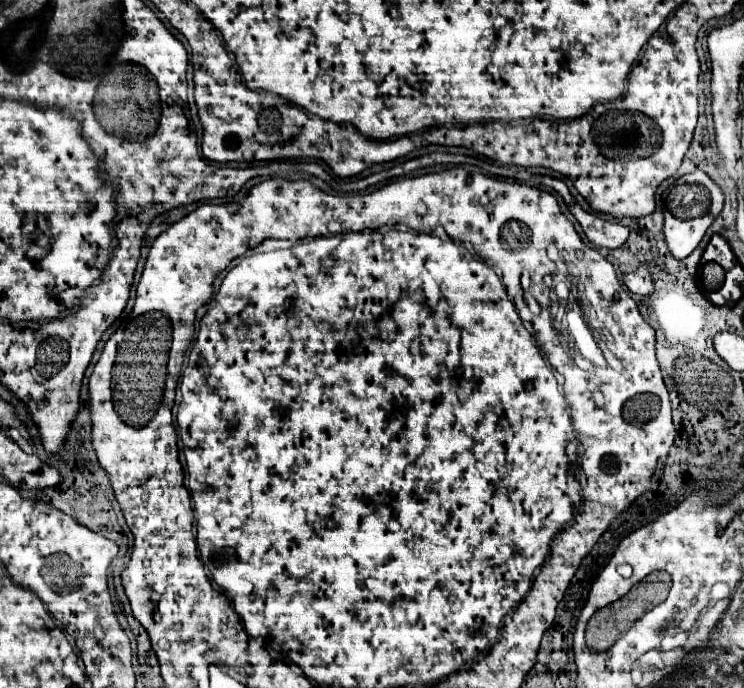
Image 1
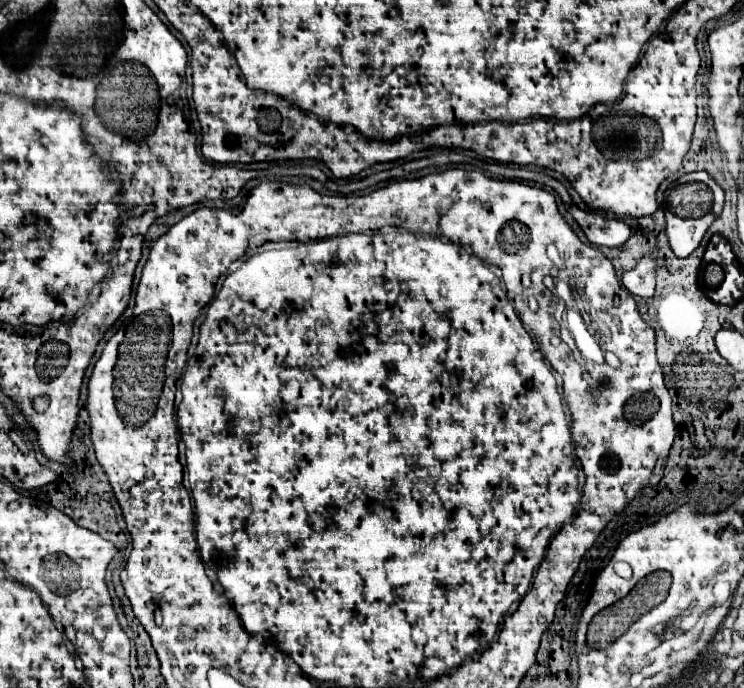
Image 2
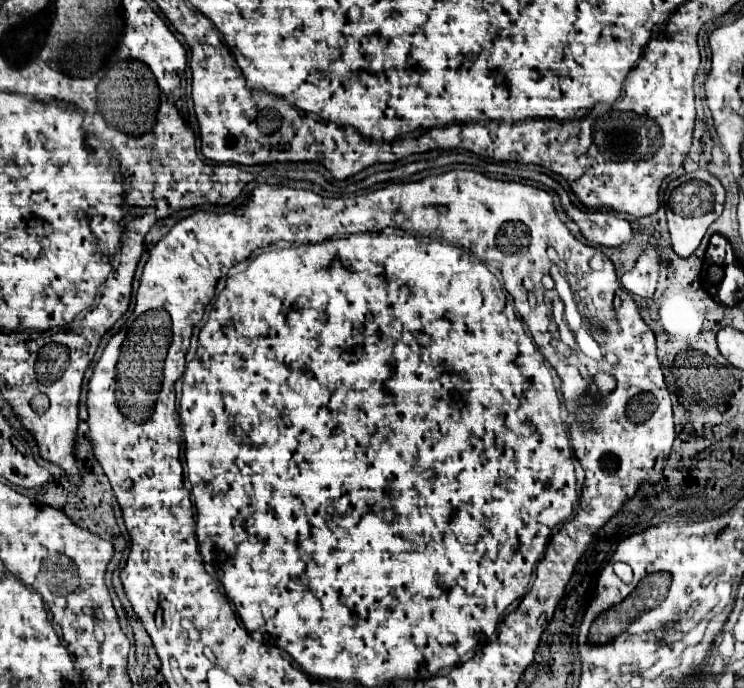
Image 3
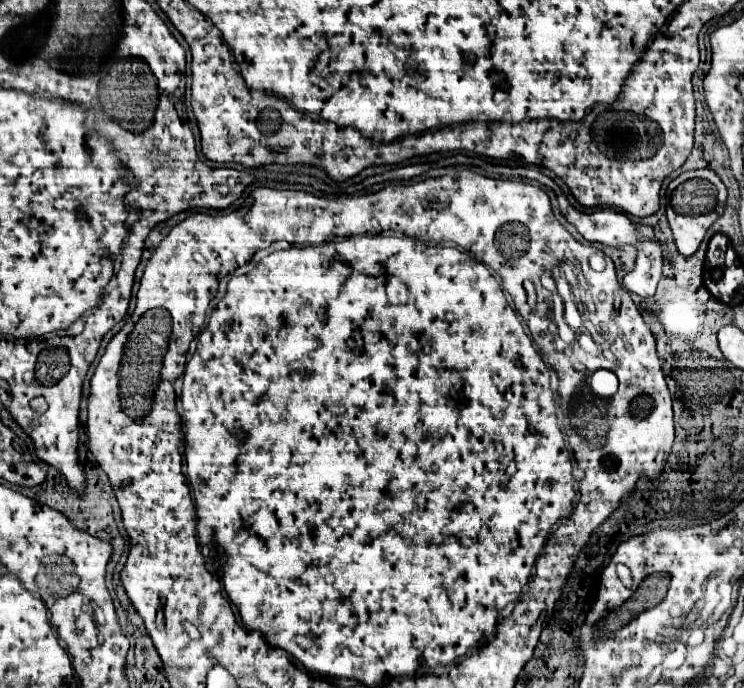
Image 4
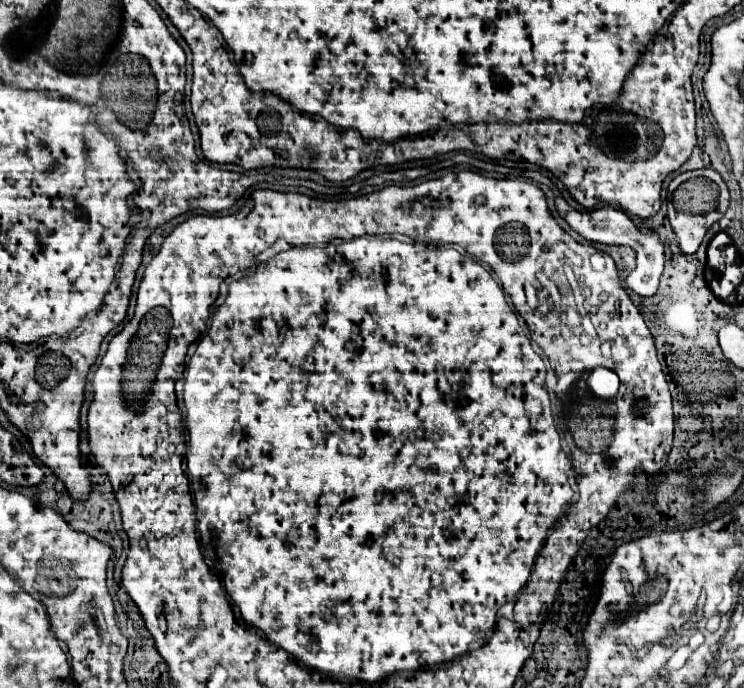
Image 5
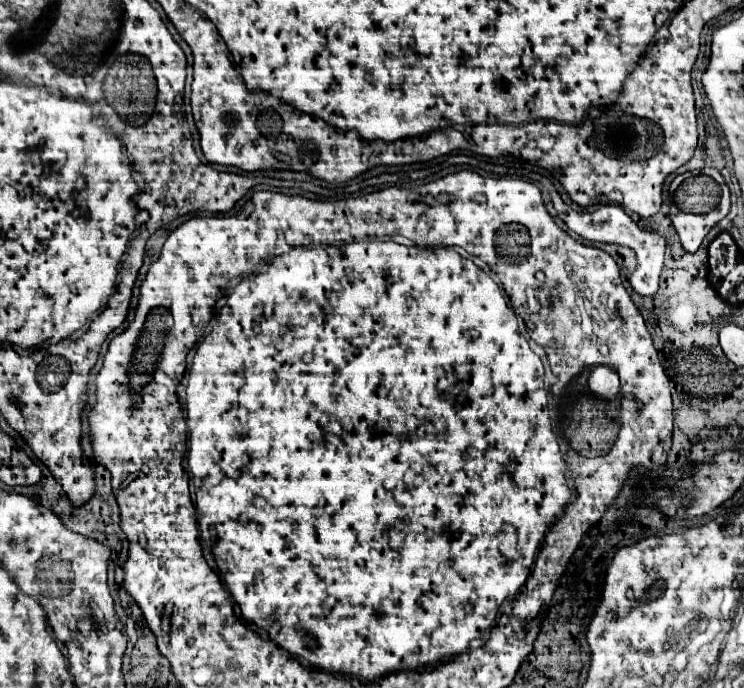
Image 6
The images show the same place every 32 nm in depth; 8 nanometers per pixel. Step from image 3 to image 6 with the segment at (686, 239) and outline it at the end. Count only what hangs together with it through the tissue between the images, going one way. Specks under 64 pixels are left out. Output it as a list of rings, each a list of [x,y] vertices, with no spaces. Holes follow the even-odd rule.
[[[676,204],[670,206],[670,220],[672,226],[682,242],[682,248],[686,252],[696,252],[698,246],[702,244],[704,236],[708,234],[708,230],[720,222],[726,216],[728,210],[720,210],[720,204],[716,204],[716,208],[708,208],[706,212],[694,214],[694,212],[684,212],[682,208],[678,208]]]

